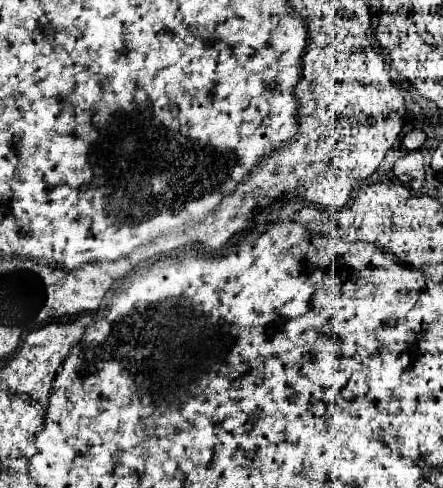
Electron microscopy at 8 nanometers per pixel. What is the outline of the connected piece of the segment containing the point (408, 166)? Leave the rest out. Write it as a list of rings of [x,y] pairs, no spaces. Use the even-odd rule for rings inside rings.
[[[411,152],[405,158],[397,160],[393,166],[393,172],[402,185],[415,191],[420,189],[425,182],[423,158],[419,152]]]

